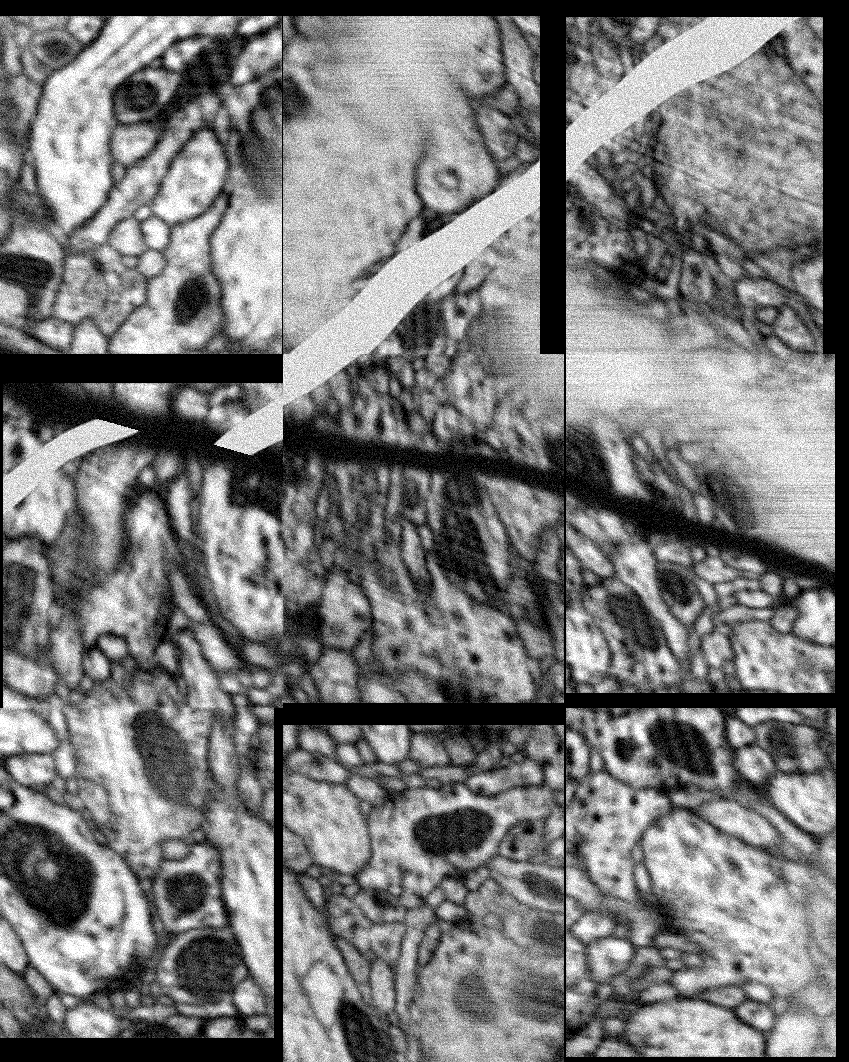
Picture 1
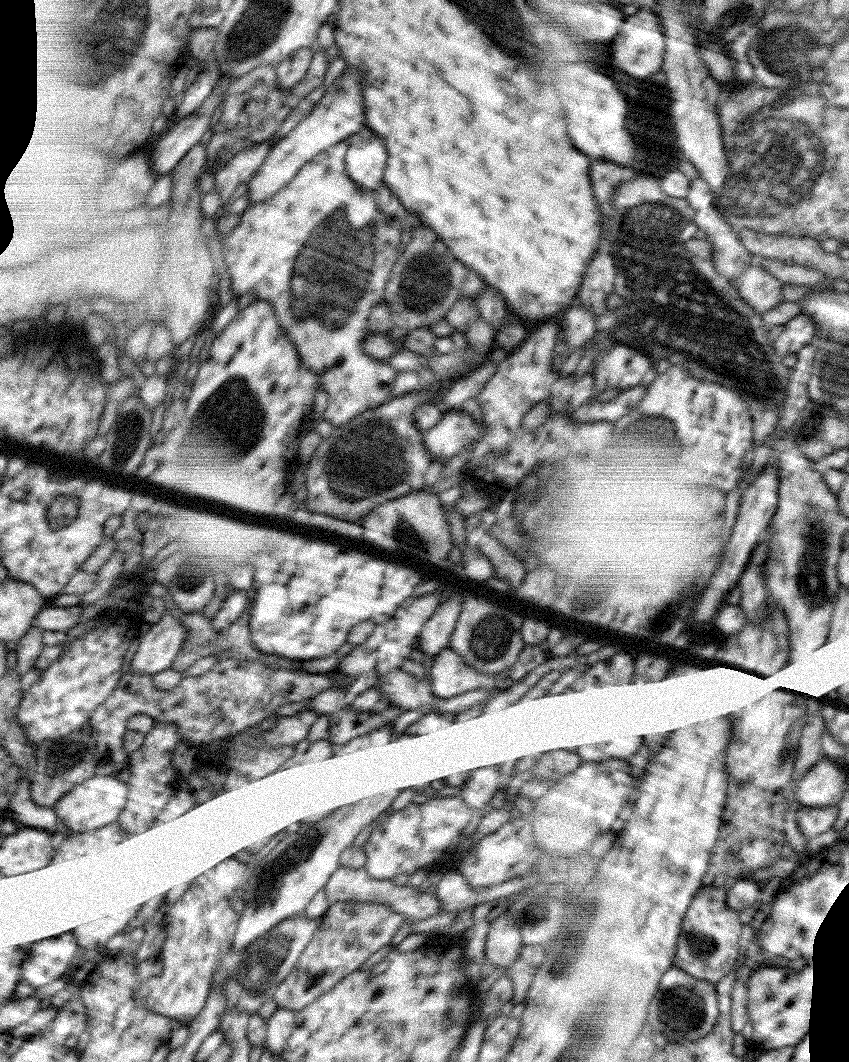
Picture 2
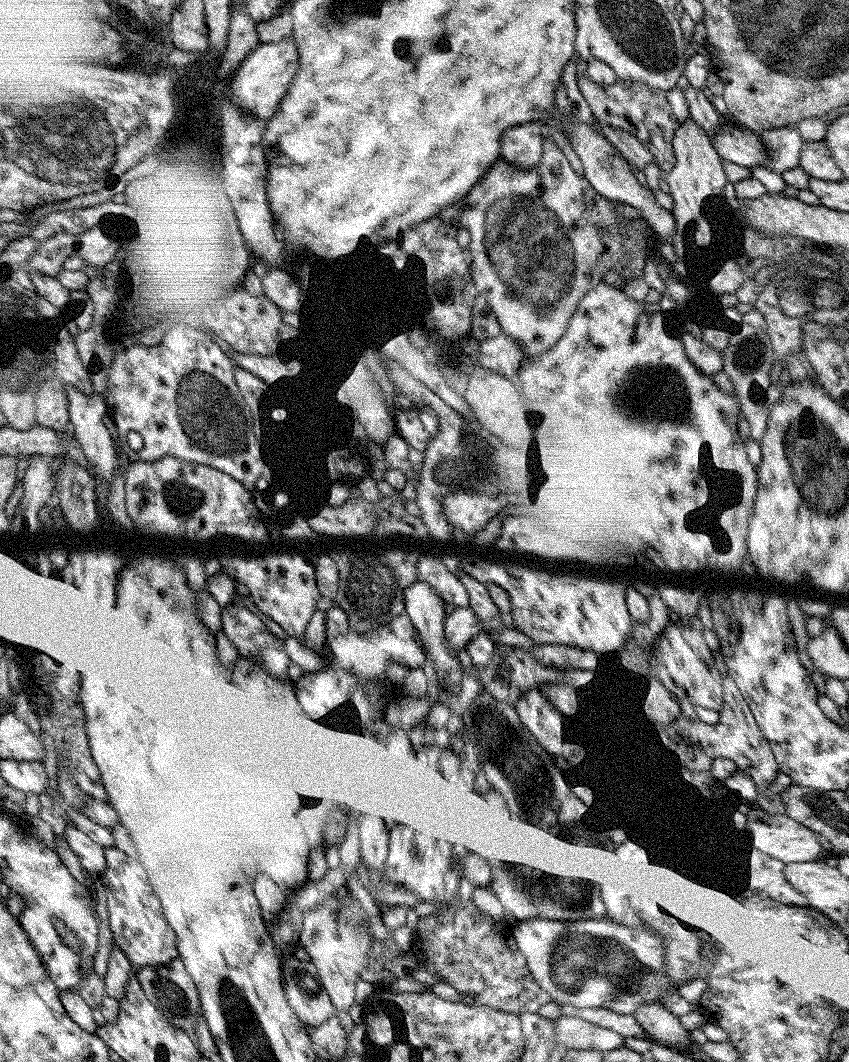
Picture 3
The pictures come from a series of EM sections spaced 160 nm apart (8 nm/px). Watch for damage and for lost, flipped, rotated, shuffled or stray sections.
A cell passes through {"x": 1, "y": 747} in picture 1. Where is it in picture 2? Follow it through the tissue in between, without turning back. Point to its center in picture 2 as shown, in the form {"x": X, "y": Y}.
{"x": 824, "y": 785}

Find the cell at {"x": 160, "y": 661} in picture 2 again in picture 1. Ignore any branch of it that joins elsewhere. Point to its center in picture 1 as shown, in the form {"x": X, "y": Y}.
{"x": 717, "y": 649}

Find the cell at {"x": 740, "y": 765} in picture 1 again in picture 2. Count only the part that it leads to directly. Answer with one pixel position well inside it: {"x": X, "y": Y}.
{"x": 237, "y": 695}

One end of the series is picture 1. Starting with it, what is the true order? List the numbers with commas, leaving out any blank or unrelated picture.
1, 2, 3

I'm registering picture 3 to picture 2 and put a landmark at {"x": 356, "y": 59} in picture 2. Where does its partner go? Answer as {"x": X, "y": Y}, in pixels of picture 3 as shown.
{"x": 538, "y": 58}

